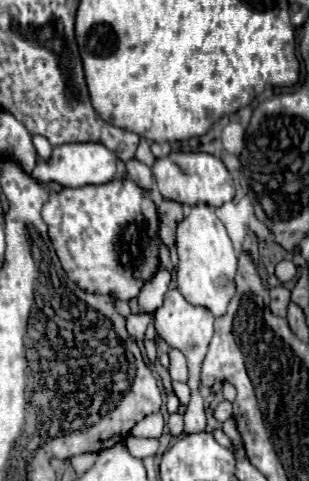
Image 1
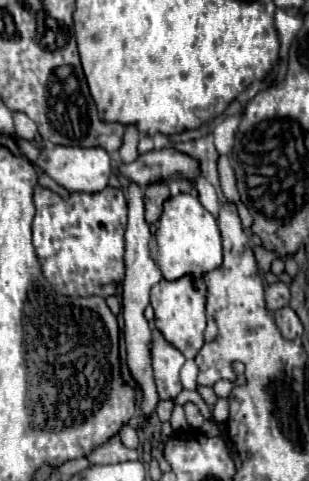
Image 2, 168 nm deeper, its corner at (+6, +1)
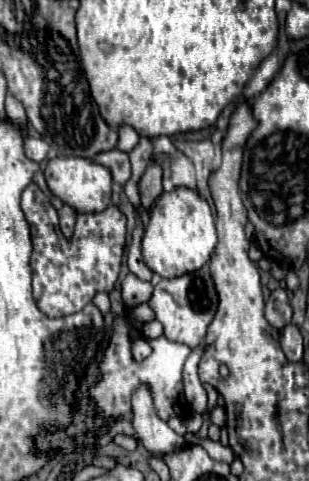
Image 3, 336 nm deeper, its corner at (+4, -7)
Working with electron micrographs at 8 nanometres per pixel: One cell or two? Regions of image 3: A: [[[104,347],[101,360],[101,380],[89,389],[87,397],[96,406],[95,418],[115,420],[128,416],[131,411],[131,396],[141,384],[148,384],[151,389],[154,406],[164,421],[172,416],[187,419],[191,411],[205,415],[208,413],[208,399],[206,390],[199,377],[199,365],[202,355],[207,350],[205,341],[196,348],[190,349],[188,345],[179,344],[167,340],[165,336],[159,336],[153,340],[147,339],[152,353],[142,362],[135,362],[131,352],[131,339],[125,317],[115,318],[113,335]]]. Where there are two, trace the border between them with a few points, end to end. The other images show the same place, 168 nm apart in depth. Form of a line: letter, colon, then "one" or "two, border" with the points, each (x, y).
A: two, border (191, 349), (182, 366), (184, 399), (191, 410)

